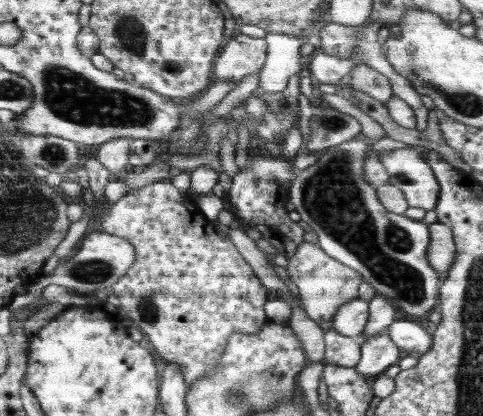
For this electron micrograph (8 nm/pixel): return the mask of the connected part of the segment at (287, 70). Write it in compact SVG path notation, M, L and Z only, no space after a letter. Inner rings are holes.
M267 33L265 40L267 53L264 66L258 73L258 90L264 94L279 93L286 88L288 78L293 74L298 75L301 70L300 48L304 39L288 33Z

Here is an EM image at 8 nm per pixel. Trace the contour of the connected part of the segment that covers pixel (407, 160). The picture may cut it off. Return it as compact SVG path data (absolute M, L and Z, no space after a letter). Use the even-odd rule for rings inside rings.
M405 148L379 152L379 160L389 173L389 184L400 188L409 207L424 208L426 211L436 207L439 184L421 154Z

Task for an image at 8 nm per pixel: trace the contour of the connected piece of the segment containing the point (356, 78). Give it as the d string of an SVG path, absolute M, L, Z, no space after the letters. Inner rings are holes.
M360 63L360 65L350 69L349 75L353 89L362 90L364 94L368 94L382 103L386 103L392 98L390 80L386 76L382 76L380 72L376 72L374 68Z

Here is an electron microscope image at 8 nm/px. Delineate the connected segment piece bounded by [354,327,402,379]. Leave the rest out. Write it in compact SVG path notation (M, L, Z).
M388 327L372 337L360 336L361 357L354 369L371 379L384 373L393 364L396 364L402 356L402 350L392 342L388 335Z

